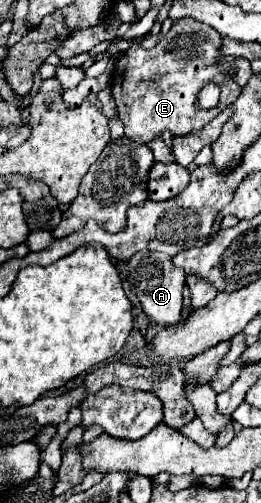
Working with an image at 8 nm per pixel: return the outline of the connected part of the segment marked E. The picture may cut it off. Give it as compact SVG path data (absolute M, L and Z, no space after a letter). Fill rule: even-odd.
M186 17L174 21L168 35L162 37L154 49L132 45L122 53L112 75L112 97L118 117L126 127L124 135L140 143L150 143L164 131L170 131L174 137L198 135L220 109L232 105L242 87L232 75L220 73L220 61L224 59L220 55L220 45L222 37L216 29ZM206 83L216 83L220 87L220 103L212 109L198 107L198 93Z

